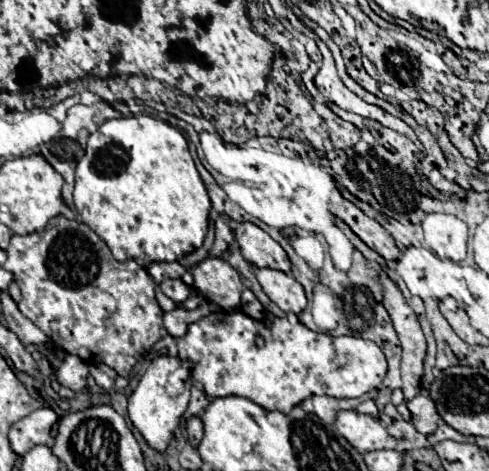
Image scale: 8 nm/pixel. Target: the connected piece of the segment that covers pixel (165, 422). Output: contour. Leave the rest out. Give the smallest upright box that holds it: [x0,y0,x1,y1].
[128,357,190,451]

